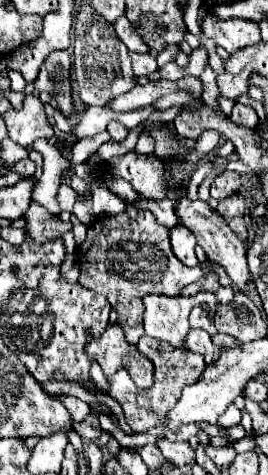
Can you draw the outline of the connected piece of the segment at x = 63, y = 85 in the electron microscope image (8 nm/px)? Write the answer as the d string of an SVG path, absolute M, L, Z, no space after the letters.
M59 50L59 52L53 52L45 58L45 62L41 64L39 76L35 80L37 90L55 94L55 98L59 102L59 110L63 114L73 112L69 72L71 72L71 56L67 50Z

